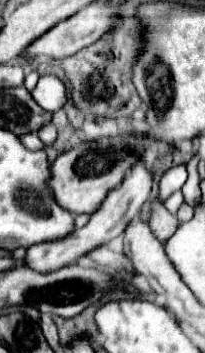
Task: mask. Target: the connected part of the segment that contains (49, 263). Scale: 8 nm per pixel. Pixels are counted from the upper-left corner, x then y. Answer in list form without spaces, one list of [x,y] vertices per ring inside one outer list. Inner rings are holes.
[[[136,163],[132,167],[132,171],[126,175],[126,179],[122,181],[122,185],[118,189],[114,189],[106,201],[100,205],[100,209],[96,213],[92,213],[90,221],[80,227],[80,229],[74,229],[70,235],[66,237],[60,237],[60,239],[54,239],[54,241],[44,241],[44,243],[38,243],[38,245],[32,245],[26,253],[26,261],[28,261],[28,267],[36,269],[36,271],[52,271],[52,269],[58,269],[58,267],[64,267],[64,265],[70,265],[70,263],[76,263],[82,255],[86,255],[88,251],[112,241],[114,237],[120,237],[124,233],[124,229],[134,221],[138,219],[140,215],[140,209],[144,205],[144,201],[150,197],[150,189],[152,189],[152,173],[150,169],[146,169],[146,165],[142,163]]]

